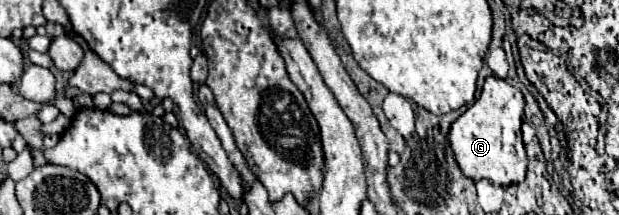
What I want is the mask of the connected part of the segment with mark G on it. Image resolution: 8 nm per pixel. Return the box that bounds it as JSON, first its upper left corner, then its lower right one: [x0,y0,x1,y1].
[449,75,527,185]

